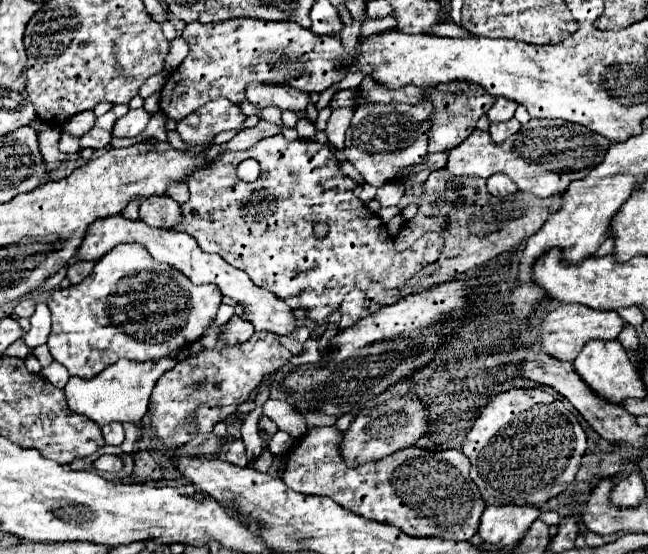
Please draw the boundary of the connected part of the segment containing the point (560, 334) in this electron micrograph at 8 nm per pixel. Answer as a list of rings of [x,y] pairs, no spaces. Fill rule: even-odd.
[[[562,303],[556,309],[548,311],[538,327],[538,345],[542,353],[552,355],[560,361],[574,361],[582,349],[582,345],[590,339],[616,339],[624,321],[616,311],[596,311],[586,305]]]

